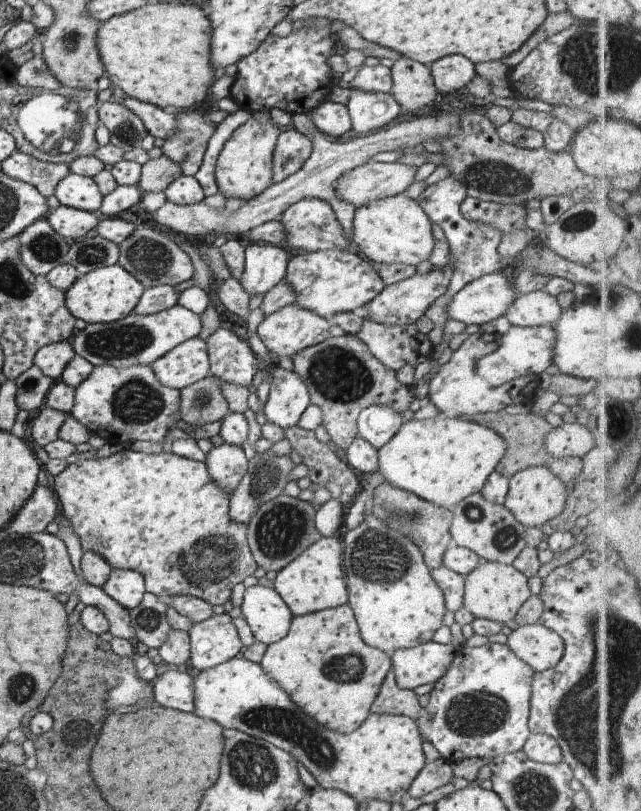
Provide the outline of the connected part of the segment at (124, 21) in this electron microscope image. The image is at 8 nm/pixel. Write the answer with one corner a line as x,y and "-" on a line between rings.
148,2
139,9
103,21
97,34
97,47
111,84
120,87
129,97
152,103
165,110
186,110
205,102
214,81
211,65
213,26
208,12
197,5

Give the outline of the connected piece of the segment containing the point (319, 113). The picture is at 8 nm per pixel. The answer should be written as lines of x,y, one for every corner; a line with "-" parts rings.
324,100
312,112
311,120
316,128
328,136
340,138
351,129
351,118
347,106
331,100

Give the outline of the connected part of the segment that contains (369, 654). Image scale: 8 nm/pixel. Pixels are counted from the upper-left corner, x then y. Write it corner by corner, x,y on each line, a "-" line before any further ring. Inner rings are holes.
346,604
293,617
288,634
282,640
267,645
260,666
304,714
328,730
347,735
360,728
368,718
379,688
392,669
392,661
385,652
368,646
362,640
352,607

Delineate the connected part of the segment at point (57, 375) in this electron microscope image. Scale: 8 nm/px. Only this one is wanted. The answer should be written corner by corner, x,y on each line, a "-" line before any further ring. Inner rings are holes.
62,341
40,347
33,364
52,380
60,380
66,365
74,358
75,350
70,341

